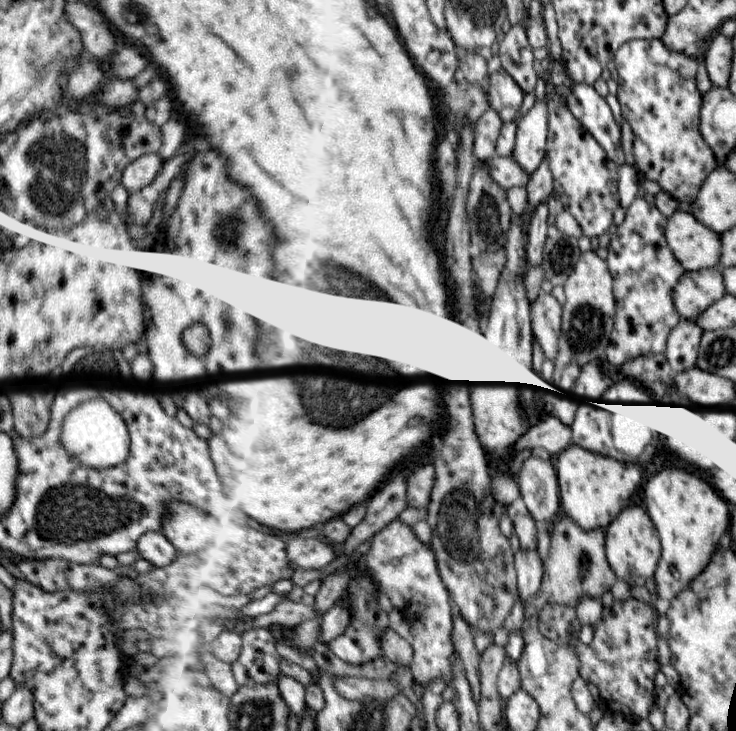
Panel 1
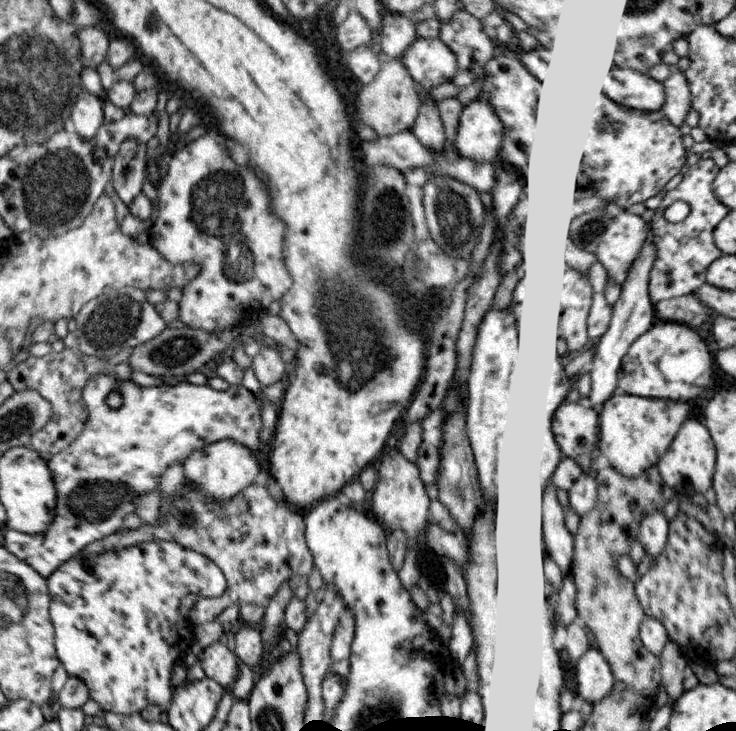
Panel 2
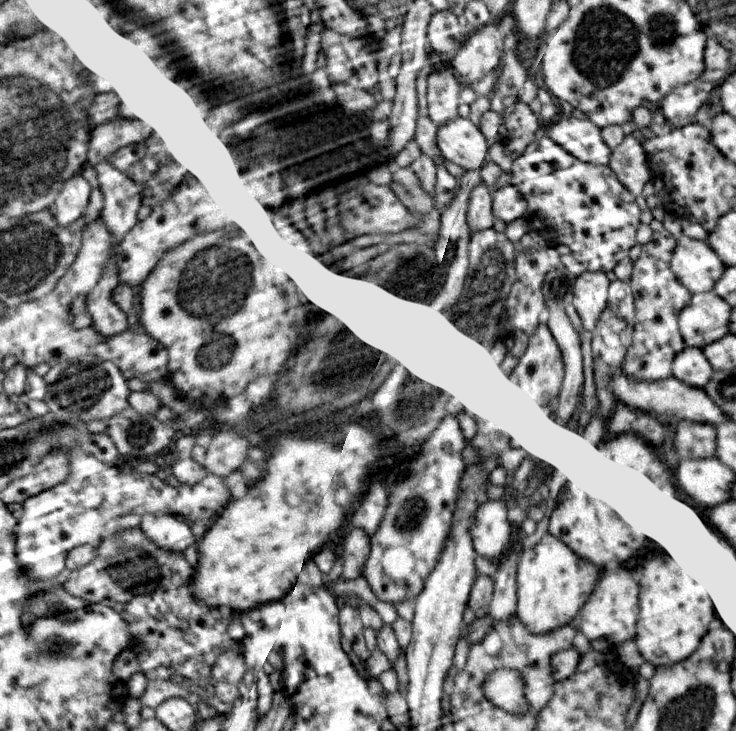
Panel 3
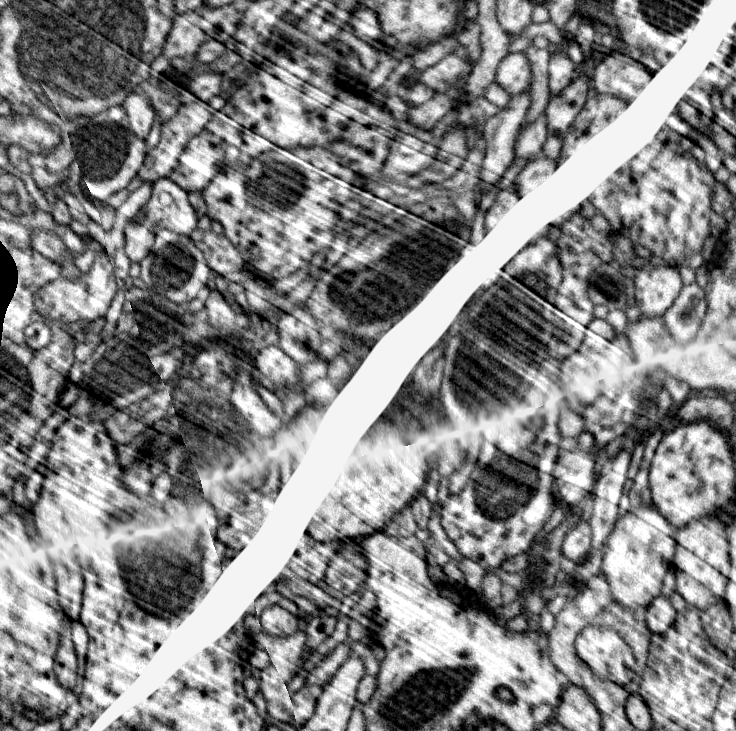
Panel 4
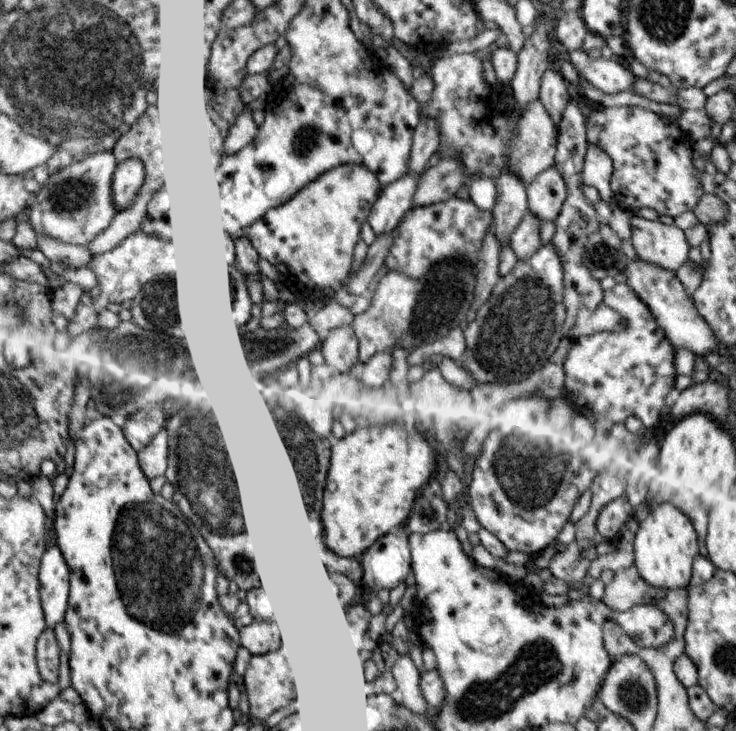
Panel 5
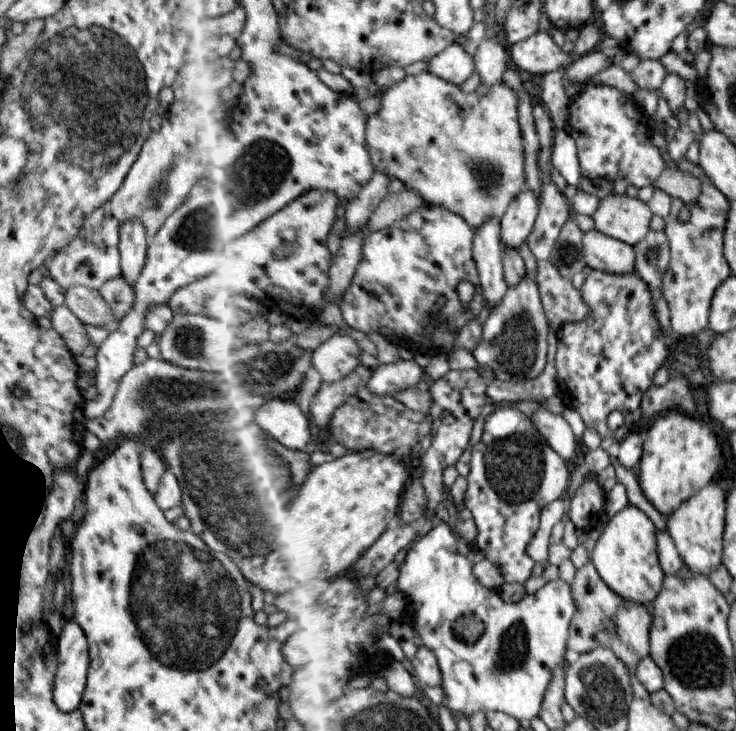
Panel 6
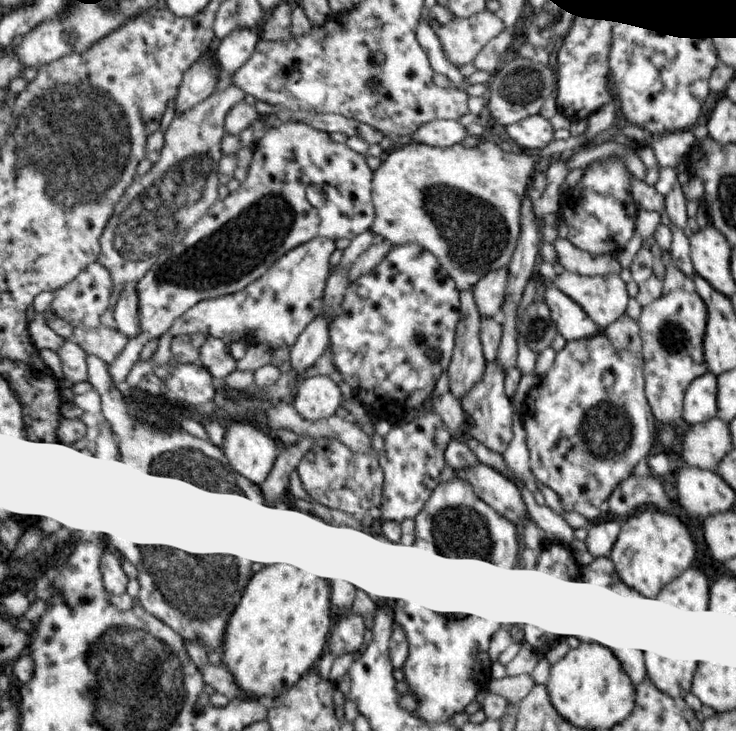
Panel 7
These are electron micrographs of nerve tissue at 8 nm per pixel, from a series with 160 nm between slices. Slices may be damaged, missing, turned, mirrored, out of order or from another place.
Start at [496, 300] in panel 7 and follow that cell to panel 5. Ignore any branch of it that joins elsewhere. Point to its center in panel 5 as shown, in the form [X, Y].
[546, 195]

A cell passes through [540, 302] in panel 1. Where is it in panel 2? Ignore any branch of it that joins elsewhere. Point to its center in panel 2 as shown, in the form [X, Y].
[569, 301]

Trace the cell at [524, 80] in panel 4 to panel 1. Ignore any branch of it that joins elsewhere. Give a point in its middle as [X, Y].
[502, 93]

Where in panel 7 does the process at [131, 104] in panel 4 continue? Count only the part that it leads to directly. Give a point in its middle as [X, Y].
[127, 313]

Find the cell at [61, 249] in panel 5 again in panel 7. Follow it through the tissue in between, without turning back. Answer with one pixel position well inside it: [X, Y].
[107, 343]

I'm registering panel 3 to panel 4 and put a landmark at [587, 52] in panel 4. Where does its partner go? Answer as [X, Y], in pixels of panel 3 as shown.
[527, 103]

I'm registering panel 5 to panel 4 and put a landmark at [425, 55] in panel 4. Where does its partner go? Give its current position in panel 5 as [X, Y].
[429, 45]

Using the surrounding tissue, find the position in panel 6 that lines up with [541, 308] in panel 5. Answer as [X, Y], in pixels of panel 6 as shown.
[526, 312]

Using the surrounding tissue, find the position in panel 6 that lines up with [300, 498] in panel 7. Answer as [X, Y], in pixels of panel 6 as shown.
[351, 451]

